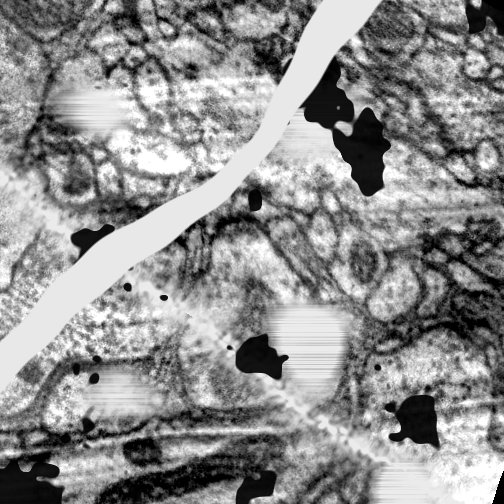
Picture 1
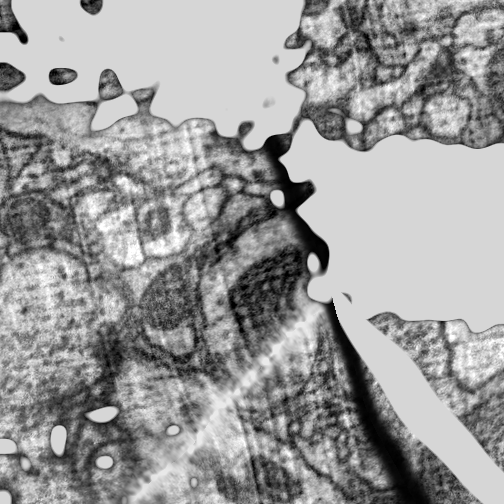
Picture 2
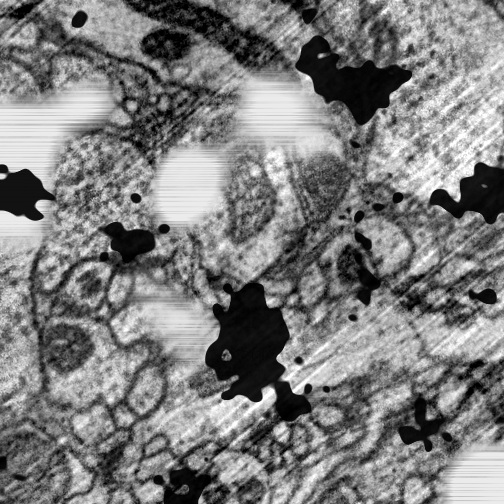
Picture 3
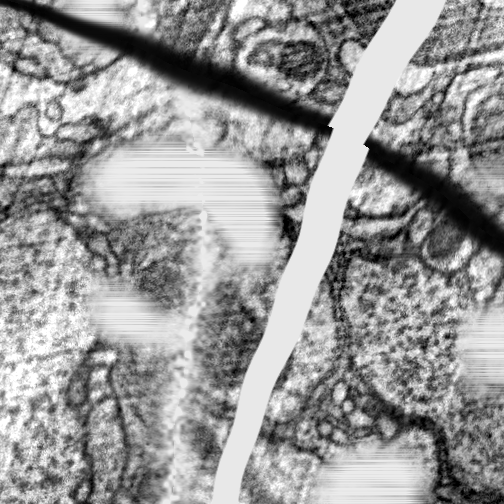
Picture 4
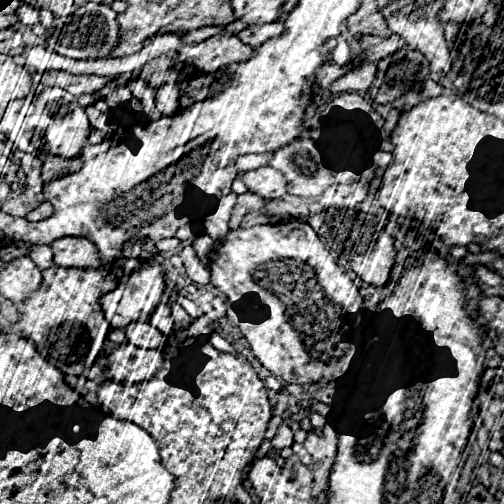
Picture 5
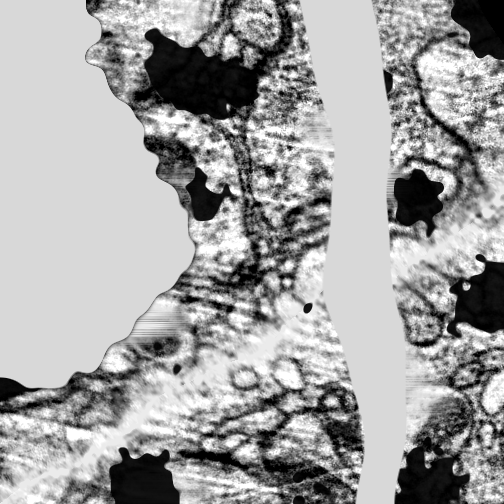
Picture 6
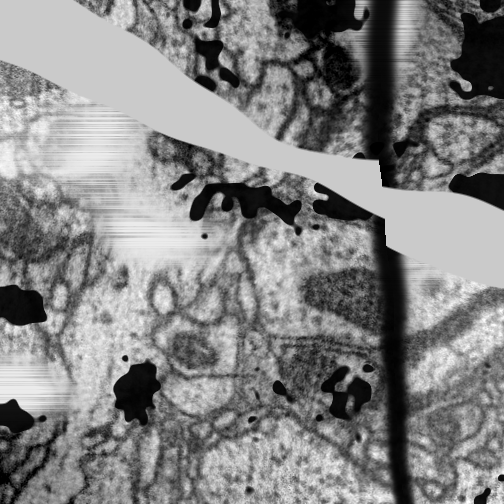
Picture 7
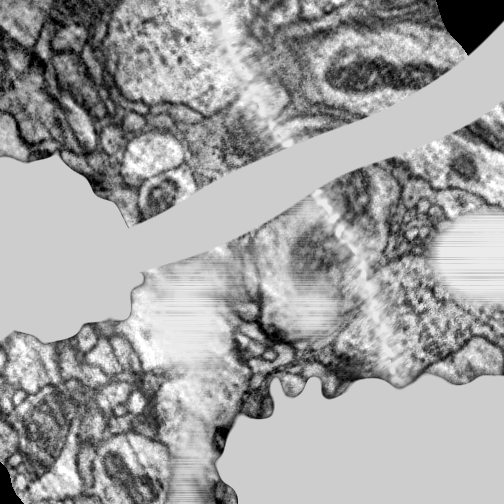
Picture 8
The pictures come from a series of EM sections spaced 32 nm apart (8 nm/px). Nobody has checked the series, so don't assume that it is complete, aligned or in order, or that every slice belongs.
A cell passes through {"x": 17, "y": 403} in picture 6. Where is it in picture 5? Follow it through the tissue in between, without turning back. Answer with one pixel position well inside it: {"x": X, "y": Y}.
{"x": 364, "y": 77}

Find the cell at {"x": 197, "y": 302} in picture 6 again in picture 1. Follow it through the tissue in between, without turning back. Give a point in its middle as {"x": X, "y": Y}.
{"x": 322, "y": 236}

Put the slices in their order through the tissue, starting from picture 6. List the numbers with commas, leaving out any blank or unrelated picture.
6, 4, 7, 8, 1, 3, 5, 2

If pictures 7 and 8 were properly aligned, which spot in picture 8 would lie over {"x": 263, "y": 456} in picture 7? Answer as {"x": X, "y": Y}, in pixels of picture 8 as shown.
{"x": 187, "y": 77}

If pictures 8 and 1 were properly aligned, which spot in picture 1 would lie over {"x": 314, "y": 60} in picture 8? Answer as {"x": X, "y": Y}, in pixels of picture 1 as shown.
{"x": 300, "y": 454}

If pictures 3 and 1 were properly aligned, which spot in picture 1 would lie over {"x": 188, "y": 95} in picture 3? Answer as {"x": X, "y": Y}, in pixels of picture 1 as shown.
{"x": 181, "y": 410}

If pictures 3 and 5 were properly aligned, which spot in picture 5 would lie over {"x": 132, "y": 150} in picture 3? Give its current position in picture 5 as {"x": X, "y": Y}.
{"x": 263, "y": 408}

